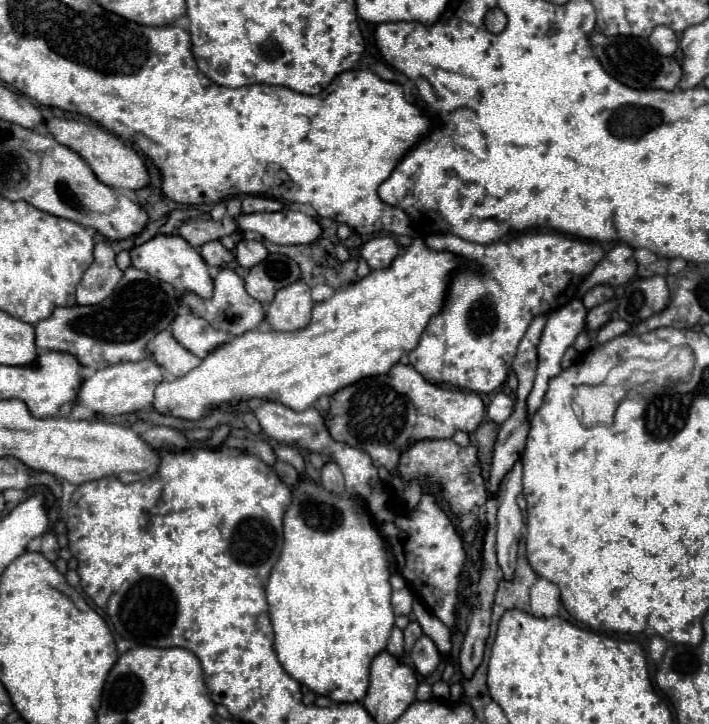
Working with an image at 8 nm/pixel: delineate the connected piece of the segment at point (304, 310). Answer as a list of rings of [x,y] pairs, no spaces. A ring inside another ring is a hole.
[[[298,280],[282,288],[282,292],[274,296],[270,306],[266,308],[264,320],[272,330],[298,330],[310,322],[312,306],[314,302],[310,298],[310,288],[302,280]]]

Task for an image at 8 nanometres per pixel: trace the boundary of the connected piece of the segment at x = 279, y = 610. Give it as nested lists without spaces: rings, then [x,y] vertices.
[[[300,478],[300,482],[292,488],[292,494],[294,494],[292,506],[284,514],[284,548],[282,548],[276,566],[272,568],[268,584],[266,584],[266,598],[270,604],[270,622],[274,628],[274,650],[278,654],[282,668],[294,680],[298,680],[302,686],[310,688],[312,692],[328,696],[334,702],[346,702],[346,704],[362,702],[366,696],[366,690],[368,690],[370,662],[378,652],[386,650],[386,642],[388,642],[390,630],[394,626],[394,612],[390,606],[390,582],[388,582],[390,574],[388,574],[388,560],[384,554],[384,540],[382,540],[380,532],[370,524],[368,512],[362,510],[356,502],[352,502],[348,496],[336,496],[308,478]]]

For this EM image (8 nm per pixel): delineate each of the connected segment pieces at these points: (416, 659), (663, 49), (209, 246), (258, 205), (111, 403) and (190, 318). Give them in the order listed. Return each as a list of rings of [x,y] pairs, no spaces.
[[[420,636],[410,652],[412,656],[412,662],[416,666],[416,670],[422,674],[422,676],[428,676],[434,672],[434,668],[438,666],[440,662],[440,652],[436,648],[436,644],[432,642],[430,636]]]
[[[656,26],[648,42],[660,56],[672,56],[678,48],[678,38],[668,26]]]
[[[206,242],[202,248],[200,248],[200,256],[204,258],[204,262],[208,266],[222,266],[222,264],[228,264],[232,262],[232,254],[218,242]]]
[[[244,196],[242,198],[242,214],[252,214],[252,212],[276,212],[282,210],[284,204],[276,198],[268,196]]]
[[[140,360],[138,364],[114,364],[110,368],[98,370],[94,376],[84,380],[78,392],[78,404],[92,408],[102,416],[118,416],[138,412],[152,406],[154,388],[162,382],[162,368],[152,360]]]
[[[192,312],[178,314],[174,318],[174,324],[170,324],[170,332],[178,344],[182,344],[188,352],[198,358],[218,348],[218,344],[226,344],[226,340],[230,340],[226,332],[214,330],[206,320],[194,316]]]

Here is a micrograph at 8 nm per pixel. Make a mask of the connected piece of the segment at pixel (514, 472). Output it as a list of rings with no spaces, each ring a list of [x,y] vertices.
[[[516,462],[514,468],[508,472],[506,480],[502,482],[500,490],[500,506],[496,516],[496,552],[498,564],[504,570],[504,578],[514,576],[516,568],[516,554],[518,542],[522,538],[522,512],[516,504],[516,496],[522,494],[522,462]]]

